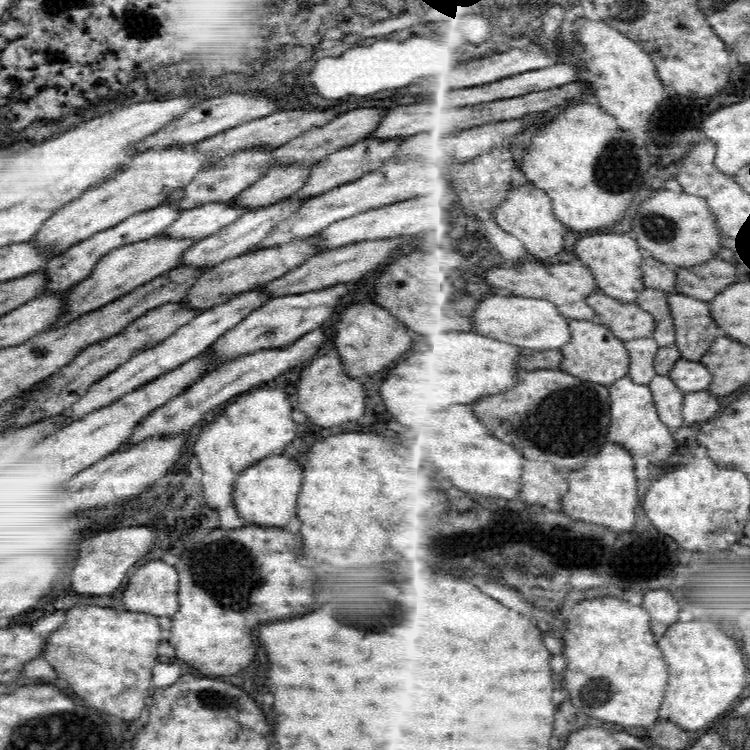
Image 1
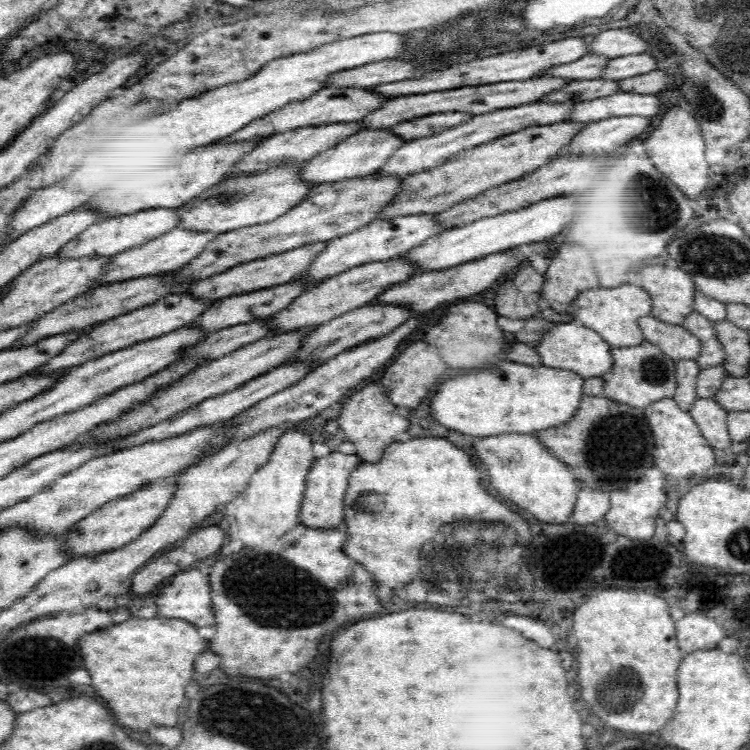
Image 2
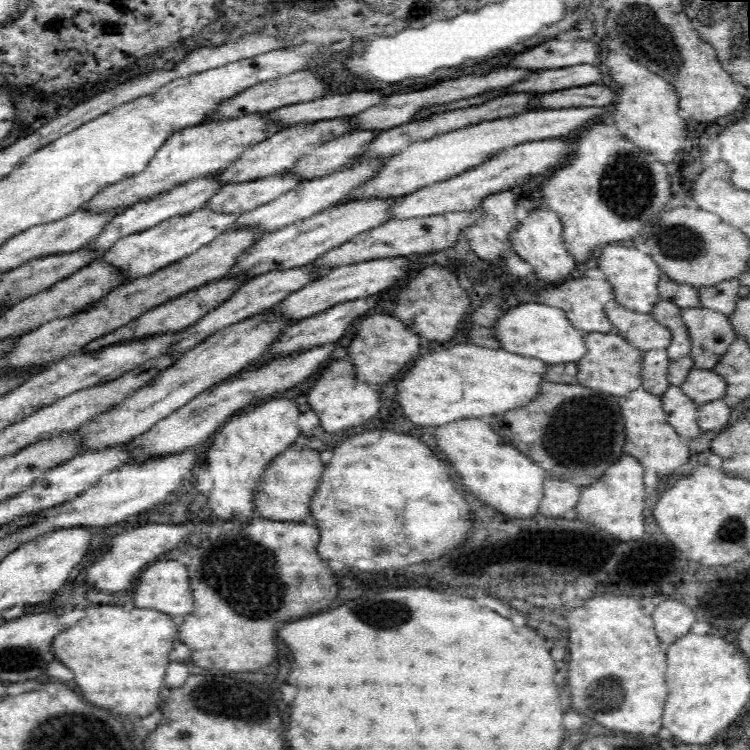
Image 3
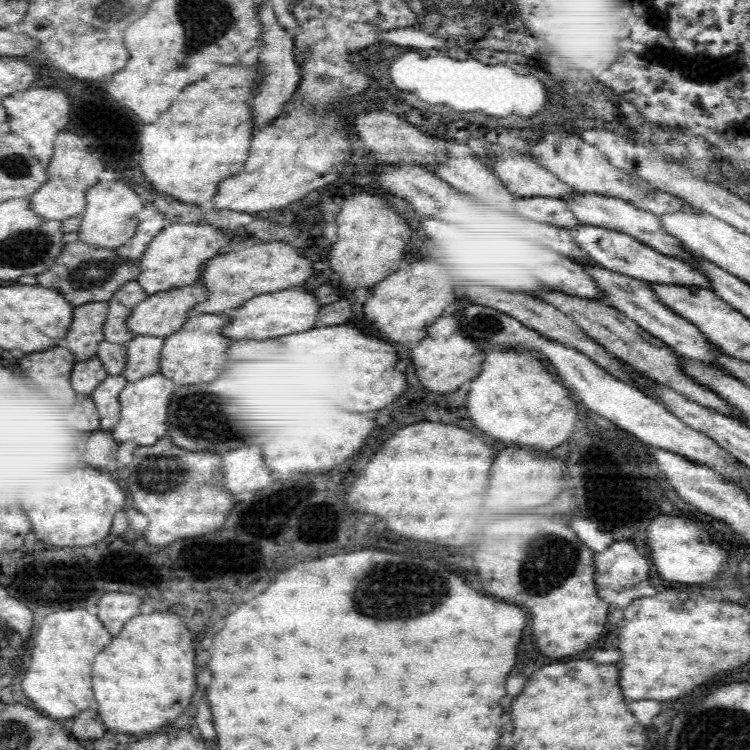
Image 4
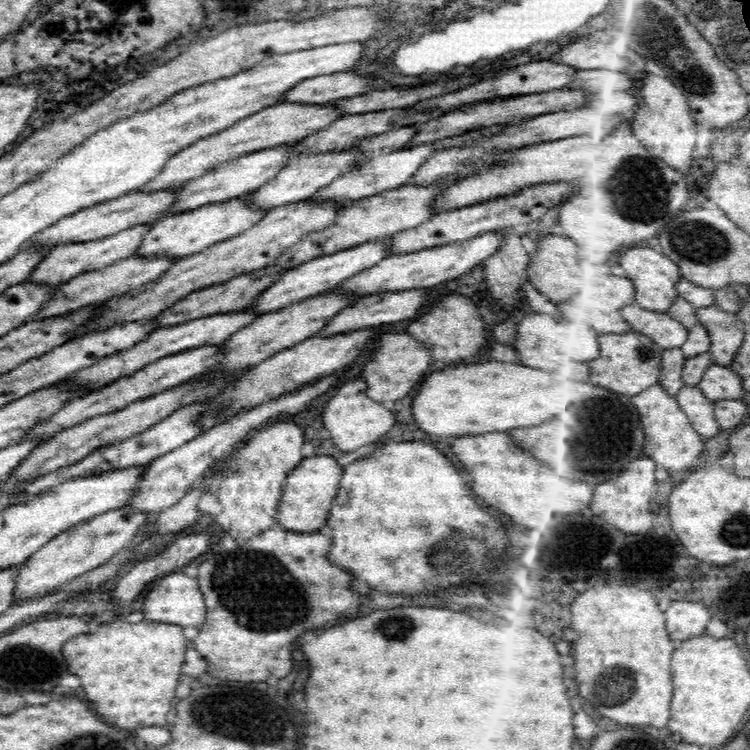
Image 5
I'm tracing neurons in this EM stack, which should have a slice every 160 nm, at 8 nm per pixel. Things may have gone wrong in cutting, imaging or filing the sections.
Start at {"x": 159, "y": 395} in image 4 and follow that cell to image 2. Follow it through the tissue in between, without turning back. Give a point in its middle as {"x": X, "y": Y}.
{"x": 681, "y": 450}

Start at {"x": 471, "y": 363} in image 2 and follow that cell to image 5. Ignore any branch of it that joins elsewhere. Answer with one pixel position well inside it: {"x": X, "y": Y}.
{"x": 454, "y": 332}

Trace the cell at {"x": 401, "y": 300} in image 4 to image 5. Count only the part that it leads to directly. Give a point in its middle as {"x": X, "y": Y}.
{"x": 392, "y": 374}

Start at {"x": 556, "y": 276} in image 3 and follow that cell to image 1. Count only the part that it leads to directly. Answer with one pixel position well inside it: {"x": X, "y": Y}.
{"x": 528, "y": 213}

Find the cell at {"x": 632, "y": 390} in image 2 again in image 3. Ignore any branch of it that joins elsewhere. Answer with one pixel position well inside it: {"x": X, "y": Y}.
{"x": 610, "y": 365}

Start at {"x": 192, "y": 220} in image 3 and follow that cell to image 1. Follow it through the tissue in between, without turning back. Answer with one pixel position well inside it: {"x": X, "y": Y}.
{"x": 120, "y": 271}

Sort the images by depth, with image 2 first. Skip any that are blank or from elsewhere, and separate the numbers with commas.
2, 5, 3, 1, 4

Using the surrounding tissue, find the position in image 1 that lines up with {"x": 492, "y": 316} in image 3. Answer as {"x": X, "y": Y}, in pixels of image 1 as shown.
{"x": 493, "y": 310}

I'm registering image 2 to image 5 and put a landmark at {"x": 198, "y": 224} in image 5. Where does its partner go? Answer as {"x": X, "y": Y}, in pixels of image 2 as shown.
{"x": 199, "y": 217}

